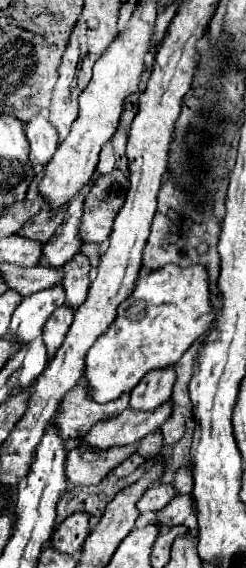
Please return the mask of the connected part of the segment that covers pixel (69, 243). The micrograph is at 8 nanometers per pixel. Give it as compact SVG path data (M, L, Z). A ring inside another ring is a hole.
M93 182L89 186L85 186L85 190L81 190L81 194L77 194L77 198L73 198L73 202L69 202L65 220L55 230L55 234L45 242L43 260L49 260L49 266L59 268L65 262L69 262L69 258L73 258L73 254L79 254L79 248L83 244L81 242L81 214L83 214L85 194L89 192L91 186L93 186Z

